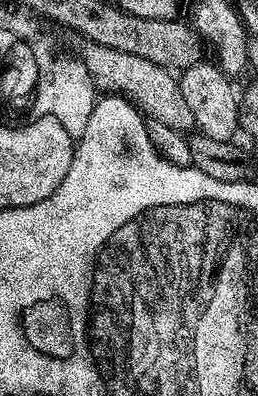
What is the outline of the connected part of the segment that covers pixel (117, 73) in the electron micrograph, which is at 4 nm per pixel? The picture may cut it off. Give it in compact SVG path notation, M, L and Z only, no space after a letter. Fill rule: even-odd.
M93 44L85 47L84 61L94 77L95 83L102 86L103 91L125 94L136 109L142 111L149 120L160 120L160 124L168 124L168 128L176 128L183 132L195 129L192 108L184 101L184 92L180 92L178 78L167 67L152 64L152 60L144 60L140 56L132 56L128 52L116 52L112 48L104 48Z

